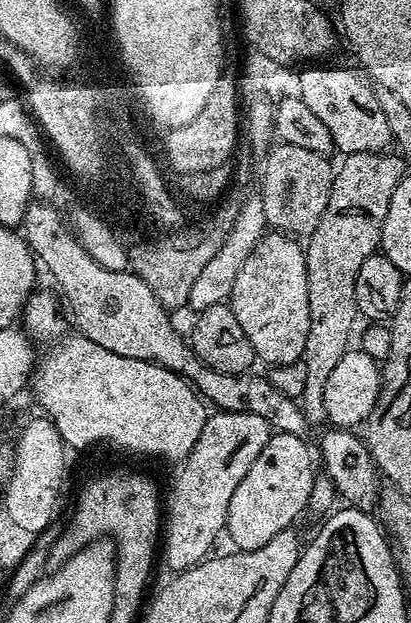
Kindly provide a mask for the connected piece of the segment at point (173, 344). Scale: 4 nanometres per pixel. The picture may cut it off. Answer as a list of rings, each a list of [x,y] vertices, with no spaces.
[[[33,201],[28,204],[28,208],[26,209],[26,213],[24,214],[24,222],[22,224],[22,234],[25,241],[28,242],[28,246],[32,249],[32,254],[36,256],[37,260],[42,264],[43,270],[44,267],[46,270],[52,274],[52,279],[54,282],[60,286],[59,294],[62,296],[64,294],[63,302],[66,304],[68,302],[68,307],[72,310],[72,319],[76,322],[75,330],[79,332],[79,334],[84,335],[90,341],[94,341],[94,345],[102,345],[102,349],[110,349],[110,353],[118,353],[118,357],[130,357],[131,359],[148,359],[152,363],[158,363],[161,367],[165,367],[166,369],[170,369],[176,375],[182,376],[183,379],[187,379],[189,383],[192,384],[193,387],[196,388],[197,392],[205,400],[208,400],[211,403],[213,408],[222,410],[222,411],[245,411],[246,413],[254,413],[258,417],[262,417],[266,420],[269,425],[269,428],[275,429],[276,431],[285,431],[286,433],[290,433],[291,435],[303,435],[307,436],[309,434],[308,430],[310,430],[310,424],[308,423],[306,417],[304,416],[304,411],[300,408],[299,402],[295,399],[291,399],[290,397],[286,397],[282,394],[278,389],[274,389],[274,385],[272,384],[271,378],[265,377],[264,379],[260,375],[256,375],[257,373],[245,373],[242,375],[227,375],[226,373],[218,373],[212,367],[206,366],[206,364],[196,356],[196,352],[192,349],[192,344],[189,342],[187,338],[179,331],[177,331],[174,323],[173,316],[169,314],[169,312],[165,311],[164,307],[159,303],[158,299],[151,291],[149,285],[146,285],[144,280],[140,279],[139,276],[132,273],[131,270],[125,270],[122,272],[114,272],[113,270],[104,269],[102,265],[98,265],[96,261],[94,261],[93,257],[90,257],[89,253],[87,253],[86,249],[82,247],[79,240],[76,239],[76,234],[73,231],[73,228],[70,226],[69,220],[67,218],[63,219],[64,216],[61,214],[59,210],[51,207],[50,204],[39,203],[37,201]]]

